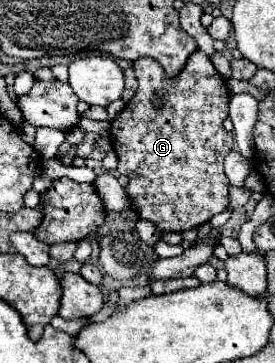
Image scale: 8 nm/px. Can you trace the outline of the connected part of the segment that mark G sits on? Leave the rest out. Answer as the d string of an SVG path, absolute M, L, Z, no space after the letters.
M201 50L191 54L177 76L167 76L153 58L135 60L133 70L139 88L109 128L119 156L117 172L129 176L125 194L139 218L153 222L159 232L199 228L229 204L223 156L235 140L223 128L229 104L227 84Z

